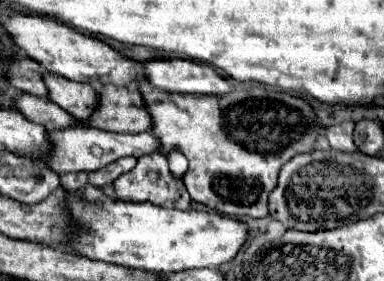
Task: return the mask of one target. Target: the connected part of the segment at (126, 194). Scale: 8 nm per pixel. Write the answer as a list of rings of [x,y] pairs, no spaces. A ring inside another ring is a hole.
[[[153,152],[153,154],[145,154],[139,158],[137,166],[119,176],[115,182],[113,182],[113,188],[115,188],[115,194],[119,200],[133,200],[133,202],[151,202],[155,206],[163,206],[163,208],[179,208],[179,210],[187,210],[189,204],[191,204],[191,198],[189,198],[189,192],[185,190],[185,184],[175,180],[169,172],[169,164],[167,164],[167,158],[159,152]]]

